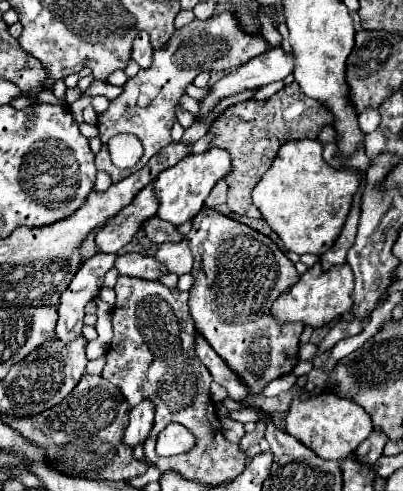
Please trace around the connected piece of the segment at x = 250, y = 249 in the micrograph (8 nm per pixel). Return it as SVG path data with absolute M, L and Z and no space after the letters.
M203 208L193 218L193 230L187 236L187 242L195 258L195 264L191 270L195 284L189 292L191 294L189 308L191 308L191 316L197 332L205 336L211 348L241 378L241 382L249 388L249 392L263 392L263 388L271 380L289 374L299 362L297 352L299 352L299 336L303 332L303 324L277 322L271 314L271 306L279 298L279 294L289 290L291 284L295 284L301 276L297 274L293 262L279 250L279 246L271 238L219 212L211 212L207 208Z

